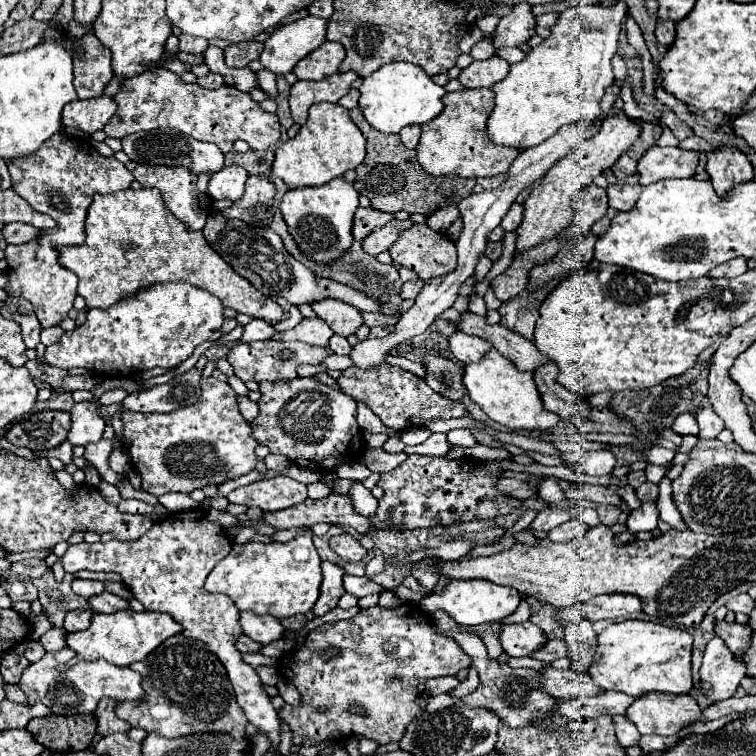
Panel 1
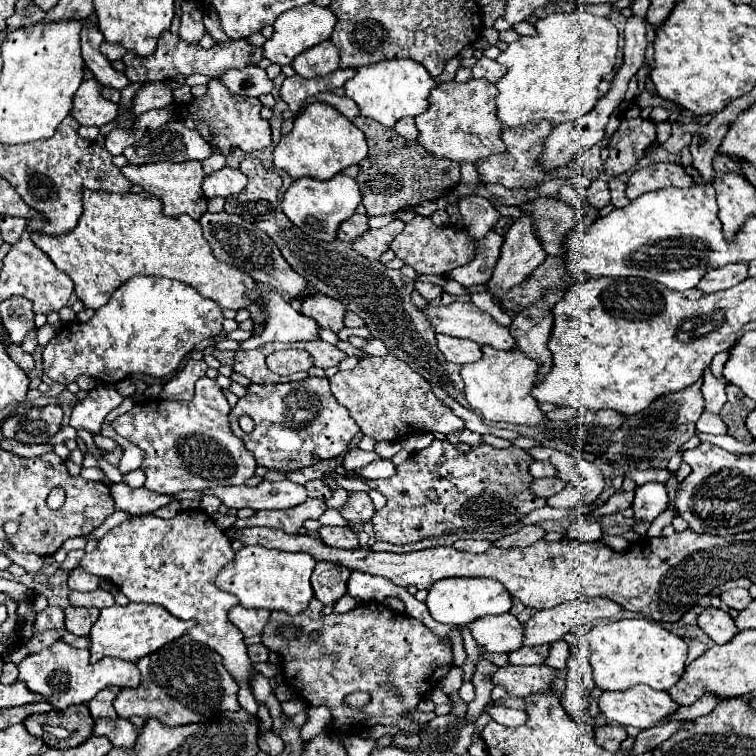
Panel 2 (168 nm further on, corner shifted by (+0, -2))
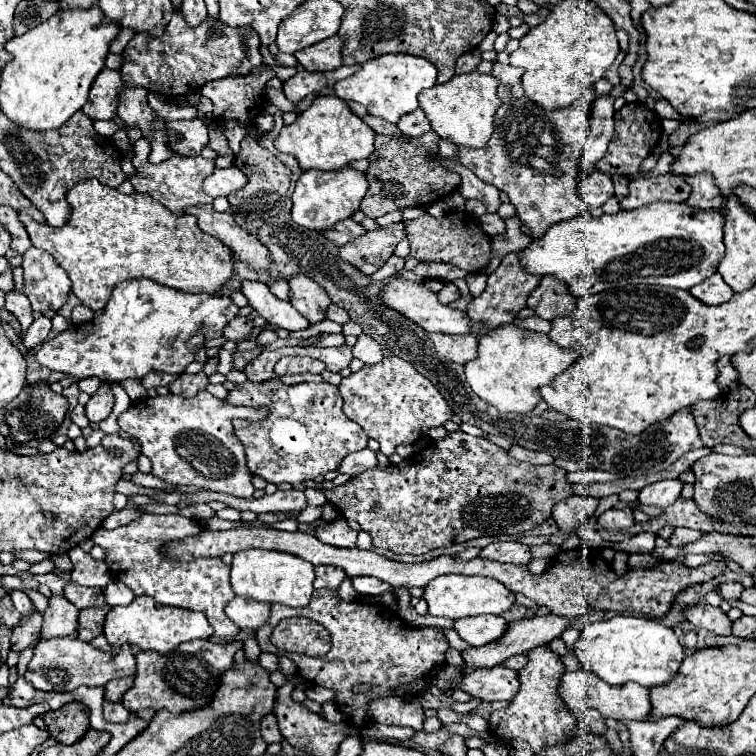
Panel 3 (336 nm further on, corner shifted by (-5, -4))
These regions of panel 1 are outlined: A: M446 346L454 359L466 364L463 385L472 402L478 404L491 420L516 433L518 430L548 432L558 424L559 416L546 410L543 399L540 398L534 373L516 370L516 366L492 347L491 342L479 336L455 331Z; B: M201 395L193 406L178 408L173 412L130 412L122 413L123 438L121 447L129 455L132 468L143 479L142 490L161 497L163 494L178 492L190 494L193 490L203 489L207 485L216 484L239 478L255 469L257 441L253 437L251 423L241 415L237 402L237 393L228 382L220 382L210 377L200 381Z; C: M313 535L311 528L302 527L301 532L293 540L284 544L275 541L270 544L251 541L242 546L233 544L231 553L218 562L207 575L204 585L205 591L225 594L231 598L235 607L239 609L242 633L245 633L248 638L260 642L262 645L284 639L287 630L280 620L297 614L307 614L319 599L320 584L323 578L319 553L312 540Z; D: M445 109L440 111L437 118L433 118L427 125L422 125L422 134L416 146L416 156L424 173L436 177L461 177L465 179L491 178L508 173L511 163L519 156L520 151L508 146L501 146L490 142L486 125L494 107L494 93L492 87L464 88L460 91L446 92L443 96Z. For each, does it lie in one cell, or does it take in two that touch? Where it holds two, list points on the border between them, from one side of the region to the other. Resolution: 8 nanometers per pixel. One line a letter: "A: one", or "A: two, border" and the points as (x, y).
A: two, border (491, 346), (478, 361), (466, 364)
B: one
C: two, border (240, 613), (246, 610), (257, 614), (268, 613), (279, 621)
D: one

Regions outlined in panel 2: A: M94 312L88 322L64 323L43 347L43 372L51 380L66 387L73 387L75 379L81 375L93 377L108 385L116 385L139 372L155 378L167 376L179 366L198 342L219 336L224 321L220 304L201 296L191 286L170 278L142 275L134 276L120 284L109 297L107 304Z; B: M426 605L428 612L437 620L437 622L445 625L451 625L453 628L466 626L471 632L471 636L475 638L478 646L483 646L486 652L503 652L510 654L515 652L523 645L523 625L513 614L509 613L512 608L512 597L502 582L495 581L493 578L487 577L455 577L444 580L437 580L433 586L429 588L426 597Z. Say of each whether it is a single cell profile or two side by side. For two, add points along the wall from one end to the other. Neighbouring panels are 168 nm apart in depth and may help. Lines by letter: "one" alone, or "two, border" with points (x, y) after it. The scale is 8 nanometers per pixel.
A: one
B: two, border (508, 612), (483, 615), (465, 625)

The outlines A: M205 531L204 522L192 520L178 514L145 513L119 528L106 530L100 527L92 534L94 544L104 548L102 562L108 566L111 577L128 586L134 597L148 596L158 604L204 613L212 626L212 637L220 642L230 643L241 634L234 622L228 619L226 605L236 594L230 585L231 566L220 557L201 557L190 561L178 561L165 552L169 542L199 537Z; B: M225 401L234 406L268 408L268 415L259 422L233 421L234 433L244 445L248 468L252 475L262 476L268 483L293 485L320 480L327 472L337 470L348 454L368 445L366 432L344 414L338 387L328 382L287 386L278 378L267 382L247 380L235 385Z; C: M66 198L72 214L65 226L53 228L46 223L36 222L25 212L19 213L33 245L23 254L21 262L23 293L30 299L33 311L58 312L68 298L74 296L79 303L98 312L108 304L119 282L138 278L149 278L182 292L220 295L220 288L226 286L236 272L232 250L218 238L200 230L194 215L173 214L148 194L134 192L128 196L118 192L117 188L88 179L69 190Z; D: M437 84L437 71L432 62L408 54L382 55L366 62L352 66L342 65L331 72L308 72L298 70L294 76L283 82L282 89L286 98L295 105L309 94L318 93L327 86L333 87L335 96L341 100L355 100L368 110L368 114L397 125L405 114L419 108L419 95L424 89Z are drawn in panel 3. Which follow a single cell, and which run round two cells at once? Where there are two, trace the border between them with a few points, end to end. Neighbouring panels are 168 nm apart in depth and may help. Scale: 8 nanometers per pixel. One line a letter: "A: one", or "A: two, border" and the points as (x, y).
A: one
B: one
C: two, border (33, 246), (47, 251), (64, 270), (71, 282), (72, 295)
D: two, border (362, 67), (340, 79), (333, 87)

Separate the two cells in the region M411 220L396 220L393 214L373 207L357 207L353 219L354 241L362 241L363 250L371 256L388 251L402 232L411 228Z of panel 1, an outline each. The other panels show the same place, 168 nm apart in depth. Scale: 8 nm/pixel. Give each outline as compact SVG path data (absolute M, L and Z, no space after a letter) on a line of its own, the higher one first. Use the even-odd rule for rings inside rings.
M357 207L352 228L354 241L365 240L375 229L385 226L392 220L395 220L395 216L389 212L382 212L373 207Z
M395 219L388 222L385 226L371 232L365 240L362 240L363 250L371 256L377 256L380 252L388 251L390 246L393 246L393 243L397 240L397 237L411 228L413 224L414 222L408 219L404 221Z

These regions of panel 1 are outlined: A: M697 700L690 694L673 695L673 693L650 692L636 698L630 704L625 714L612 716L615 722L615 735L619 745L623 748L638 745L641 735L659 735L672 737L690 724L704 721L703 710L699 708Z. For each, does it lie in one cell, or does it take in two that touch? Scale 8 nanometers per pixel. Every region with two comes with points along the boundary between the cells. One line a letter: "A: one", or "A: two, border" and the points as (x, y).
A: two, border (623, 715), (634, 724), (641, 734)

